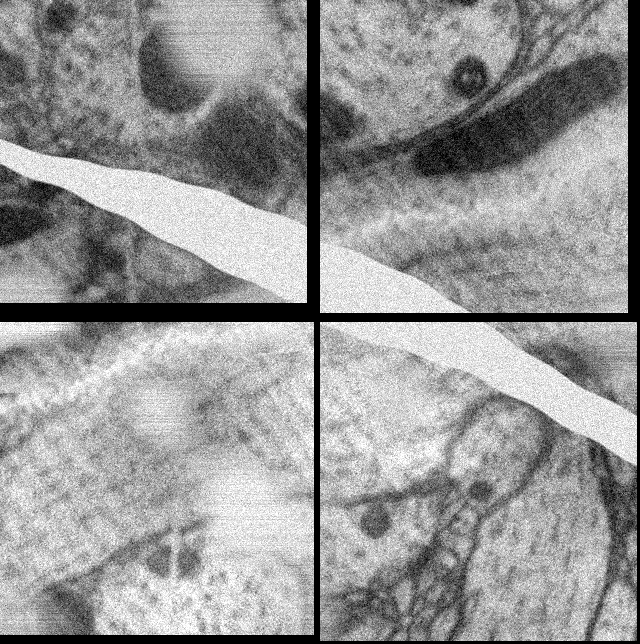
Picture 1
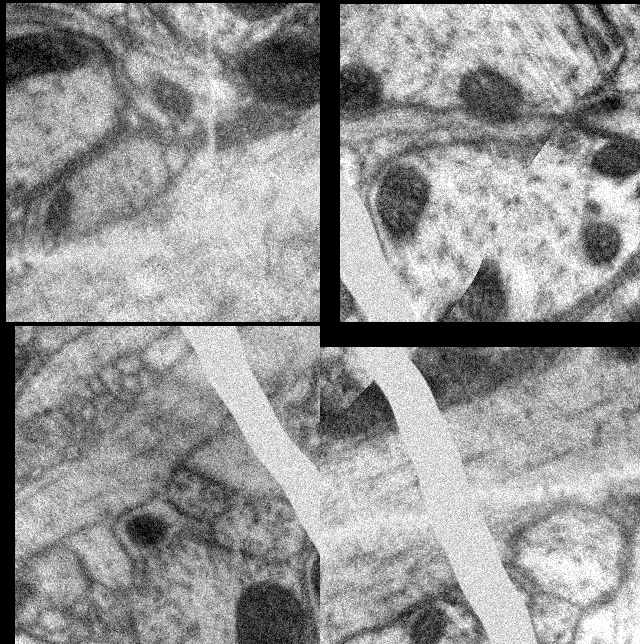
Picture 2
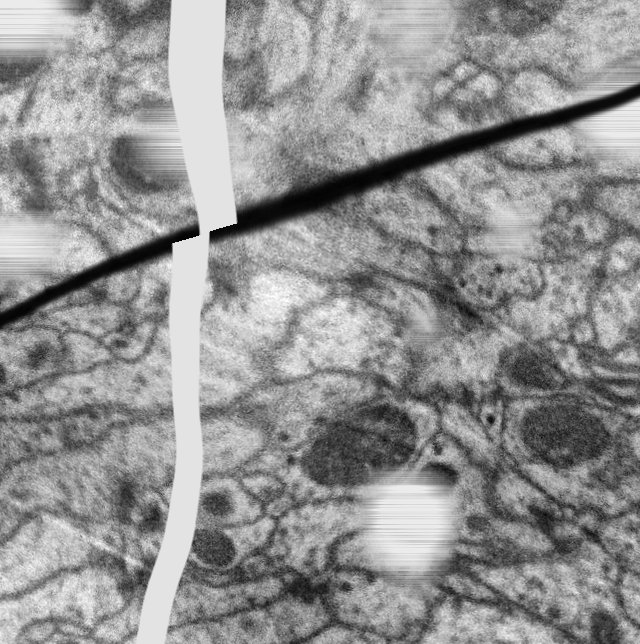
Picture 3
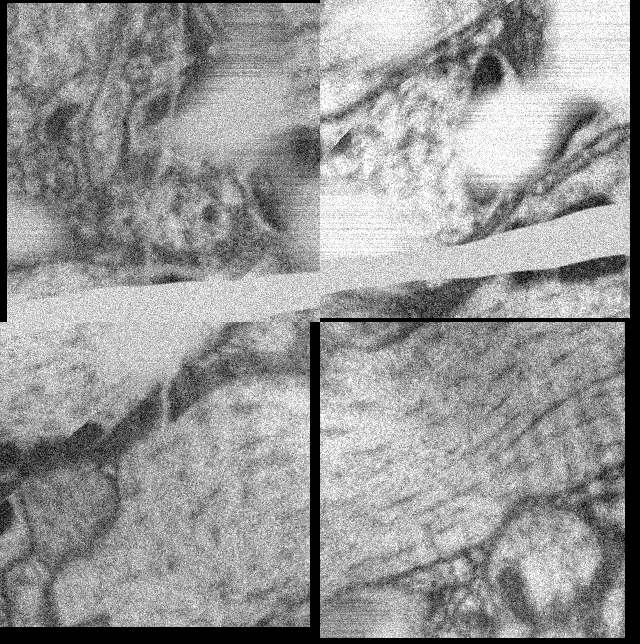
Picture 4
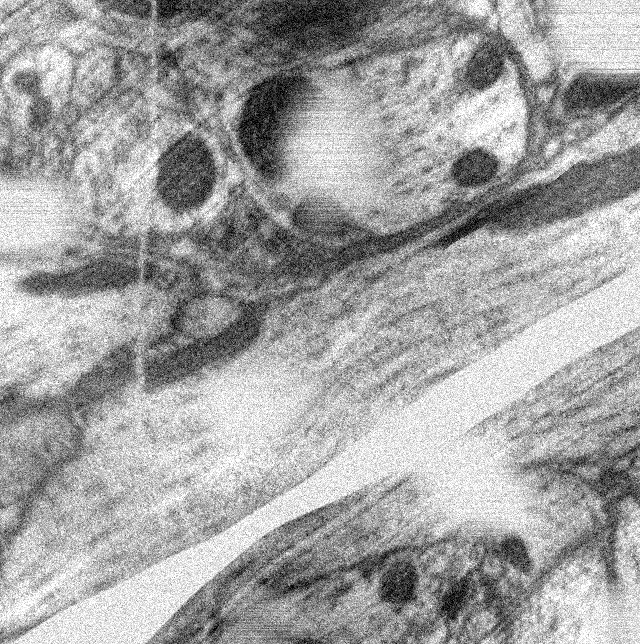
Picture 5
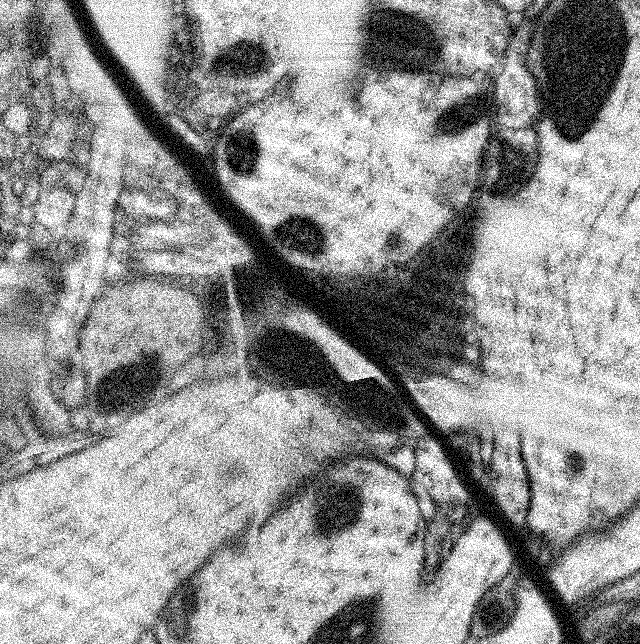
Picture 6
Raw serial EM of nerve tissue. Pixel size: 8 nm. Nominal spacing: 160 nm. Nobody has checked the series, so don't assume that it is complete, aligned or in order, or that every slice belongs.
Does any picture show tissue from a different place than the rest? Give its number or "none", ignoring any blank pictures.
3

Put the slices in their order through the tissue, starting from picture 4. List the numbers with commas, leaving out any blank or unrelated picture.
4, 5, 1, 2, 6

